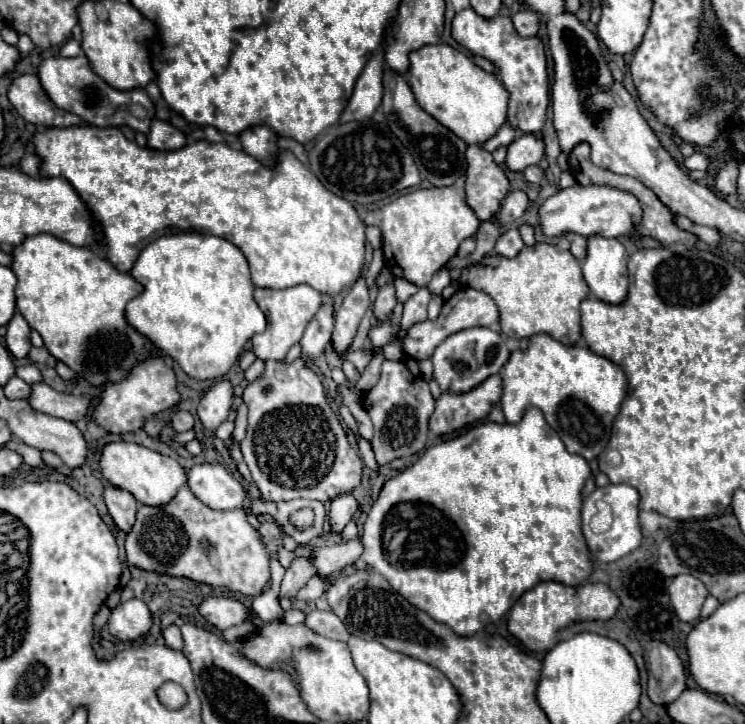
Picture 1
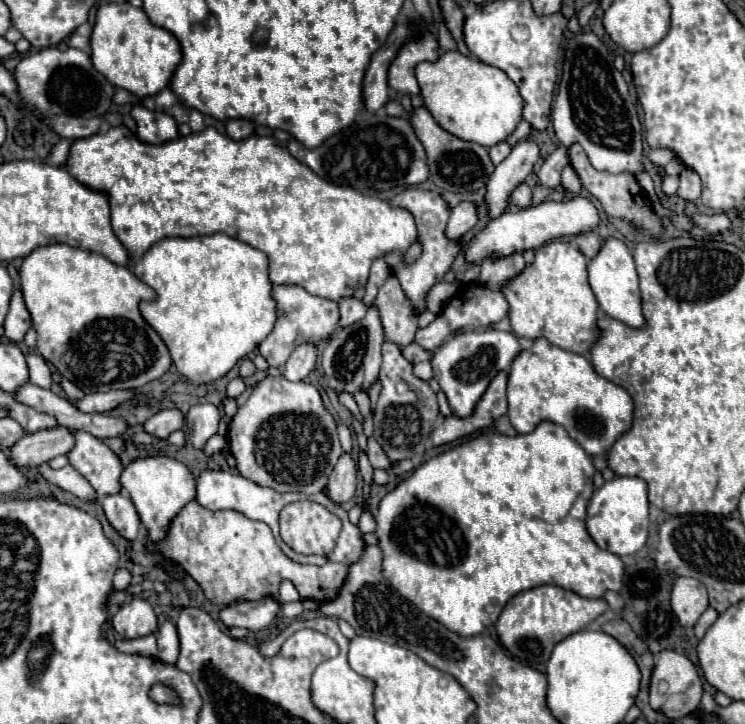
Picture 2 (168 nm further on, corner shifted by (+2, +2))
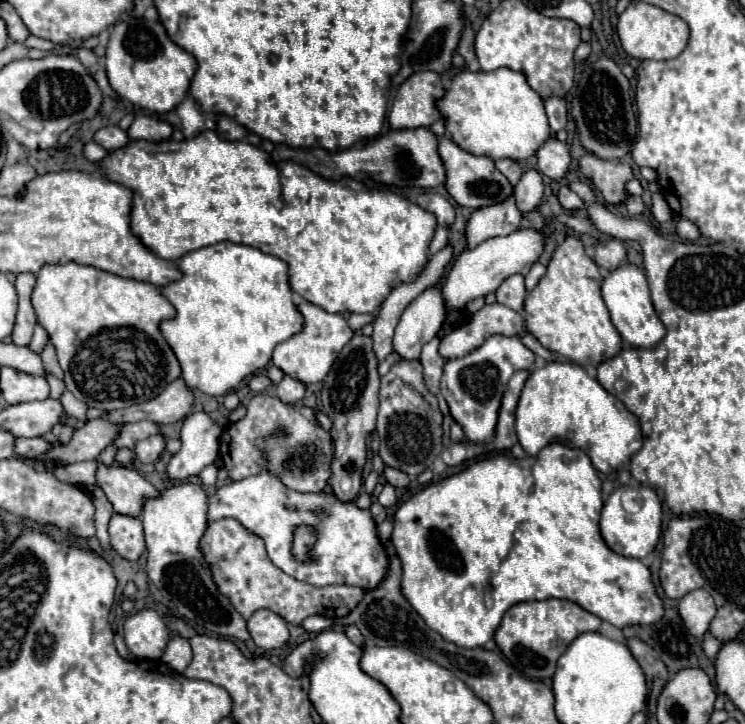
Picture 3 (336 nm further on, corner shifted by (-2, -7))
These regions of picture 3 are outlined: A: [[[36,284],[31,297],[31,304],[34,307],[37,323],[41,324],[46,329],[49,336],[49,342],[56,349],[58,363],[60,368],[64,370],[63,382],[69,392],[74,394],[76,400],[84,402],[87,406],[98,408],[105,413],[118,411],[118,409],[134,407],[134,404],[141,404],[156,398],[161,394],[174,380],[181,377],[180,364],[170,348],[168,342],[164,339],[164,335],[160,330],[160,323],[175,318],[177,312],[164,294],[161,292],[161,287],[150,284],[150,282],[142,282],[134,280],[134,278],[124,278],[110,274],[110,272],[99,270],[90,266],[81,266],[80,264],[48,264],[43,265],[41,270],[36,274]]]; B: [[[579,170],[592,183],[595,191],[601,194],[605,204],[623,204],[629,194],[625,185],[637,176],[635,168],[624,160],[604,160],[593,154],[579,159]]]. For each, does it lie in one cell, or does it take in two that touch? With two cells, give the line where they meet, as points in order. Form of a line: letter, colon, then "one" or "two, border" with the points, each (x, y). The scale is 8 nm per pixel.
A: one
B: one

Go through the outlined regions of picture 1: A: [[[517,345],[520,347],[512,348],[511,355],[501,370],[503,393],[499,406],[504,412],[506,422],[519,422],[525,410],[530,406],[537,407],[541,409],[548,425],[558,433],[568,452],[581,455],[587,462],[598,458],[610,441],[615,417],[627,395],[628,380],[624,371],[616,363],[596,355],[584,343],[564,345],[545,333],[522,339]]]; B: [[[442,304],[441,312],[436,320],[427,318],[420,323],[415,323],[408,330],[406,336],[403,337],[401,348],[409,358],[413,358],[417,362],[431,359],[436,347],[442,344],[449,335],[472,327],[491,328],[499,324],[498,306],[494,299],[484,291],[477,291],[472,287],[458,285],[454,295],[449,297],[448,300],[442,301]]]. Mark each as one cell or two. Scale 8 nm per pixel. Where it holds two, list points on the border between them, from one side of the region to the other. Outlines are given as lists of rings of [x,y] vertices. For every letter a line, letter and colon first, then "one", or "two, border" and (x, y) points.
A: one
B: one

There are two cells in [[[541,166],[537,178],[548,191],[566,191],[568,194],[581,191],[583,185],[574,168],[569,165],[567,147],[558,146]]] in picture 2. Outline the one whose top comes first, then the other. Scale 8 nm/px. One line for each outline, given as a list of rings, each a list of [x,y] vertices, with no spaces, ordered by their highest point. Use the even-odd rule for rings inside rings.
[[[558,146],[552,153],[546,157],[542,167],[537,172],[539,183],[548,191],[564,191],[561,184],[561,172],[569,164],[568,148]]]
[[[569,164],[562,170],[561,172],[561,184],[562,188],[566,193],[573,194],[581,191],[583,185],[580,182],[580,177],[574,171],[574,168],[571,167]]]

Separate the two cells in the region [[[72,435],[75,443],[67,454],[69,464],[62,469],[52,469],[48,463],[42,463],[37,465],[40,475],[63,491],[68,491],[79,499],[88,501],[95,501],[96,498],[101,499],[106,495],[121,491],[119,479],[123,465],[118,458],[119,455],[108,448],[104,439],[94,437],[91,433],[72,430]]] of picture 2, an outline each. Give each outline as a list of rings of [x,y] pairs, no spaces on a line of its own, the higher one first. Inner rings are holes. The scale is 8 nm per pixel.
[[[72,430],[72,435],[75,443],[67,454],[69,465],[90,483],[97,498],[121,491],[119,479],[123,465],[119,455],[108,448],[104,439],[91,433]]]
[[[42,463],[37,465],[37,469],[46,481],[54,483],[63,491],[73,493],[79,499],[96,500],[95,489],[90,486],[90,483],[78,471],[74,470],[72,465],[67,464],[62,469],[52,469],[48,463]]]

